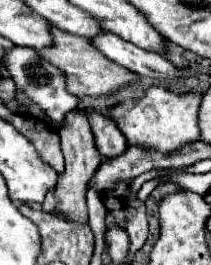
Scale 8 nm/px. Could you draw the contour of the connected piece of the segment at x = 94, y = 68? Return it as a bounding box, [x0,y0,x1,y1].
[36,27,138,97]

